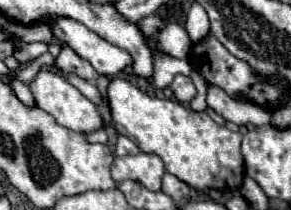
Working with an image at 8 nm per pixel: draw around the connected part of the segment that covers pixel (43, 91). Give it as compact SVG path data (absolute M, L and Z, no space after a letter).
M41 69L29 87L31 87L31 93L35 97L37 107L47 111L49 115L53 115L59 125L63 125L75 133L85 133L85 135L103 127L103 119L101 119L97 105L91 103L87 97L83 97L61 73L53 71L53 69Z

